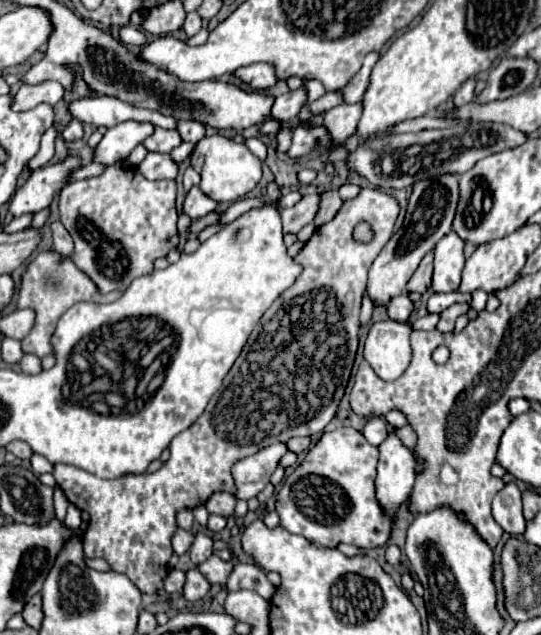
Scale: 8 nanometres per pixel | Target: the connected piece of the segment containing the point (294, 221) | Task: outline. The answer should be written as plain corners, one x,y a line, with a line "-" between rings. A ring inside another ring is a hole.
305,195
297,205
281,209
283,233
299,233
301,227
313,223
317,205
319,205
319,195

